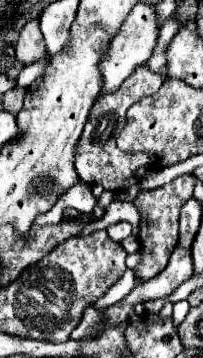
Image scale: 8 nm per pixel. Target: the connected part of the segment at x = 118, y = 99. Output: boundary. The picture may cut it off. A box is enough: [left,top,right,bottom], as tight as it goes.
[75,64,165,190]

